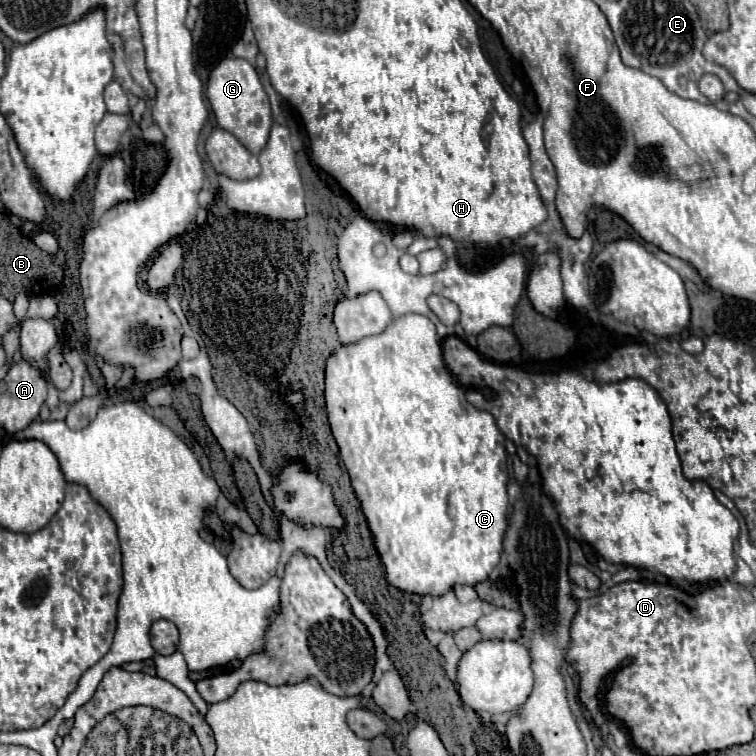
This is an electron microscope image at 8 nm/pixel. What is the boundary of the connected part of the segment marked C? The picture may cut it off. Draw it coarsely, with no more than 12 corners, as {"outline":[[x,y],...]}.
{"outline":[[395,318],[325,368],[387,580],[499,564],[505,436]]}

